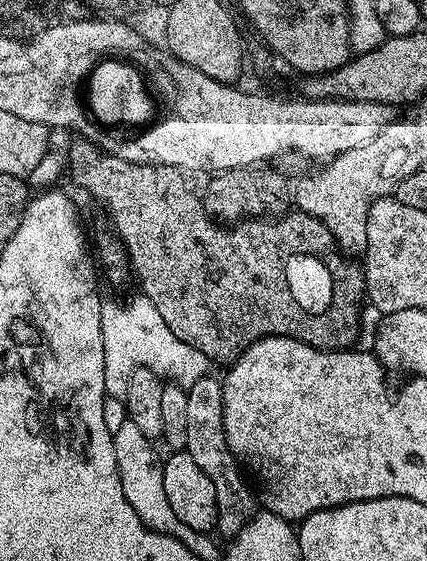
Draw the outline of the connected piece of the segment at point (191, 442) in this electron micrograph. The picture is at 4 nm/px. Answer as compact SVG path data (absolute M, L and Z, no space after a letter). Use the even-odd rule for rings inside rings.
M218 378L199 379L186 388L189 406L185 412L186 451L197 465L213 481L217 493L217 531L224 537L235 535L245 526L257 510L257 495L251 492L249 484L243 480L244 472L234 453L225 441L225 417L223 416L223 384ZM243 474L243 475L242 475ZM256 503L256 504L255 504Z

